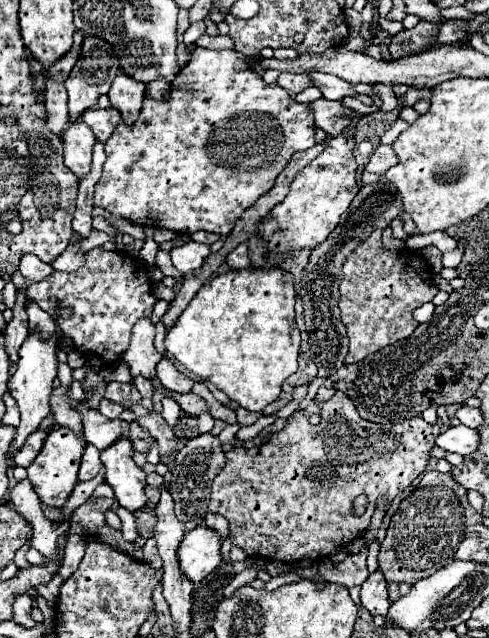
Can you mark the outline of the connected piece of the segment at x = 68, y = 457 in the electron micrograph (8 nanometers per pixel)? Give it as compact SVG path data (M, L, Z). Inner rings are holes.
M52 429L46 435L42 451L38 453L38 457L28 467L28 479L32 481L42 503L46 503L50 507L64 507L68 495L72 493L74 485L78 483L78 467L80 467L82 451L84 451L84 441L78 439L72 431Z

